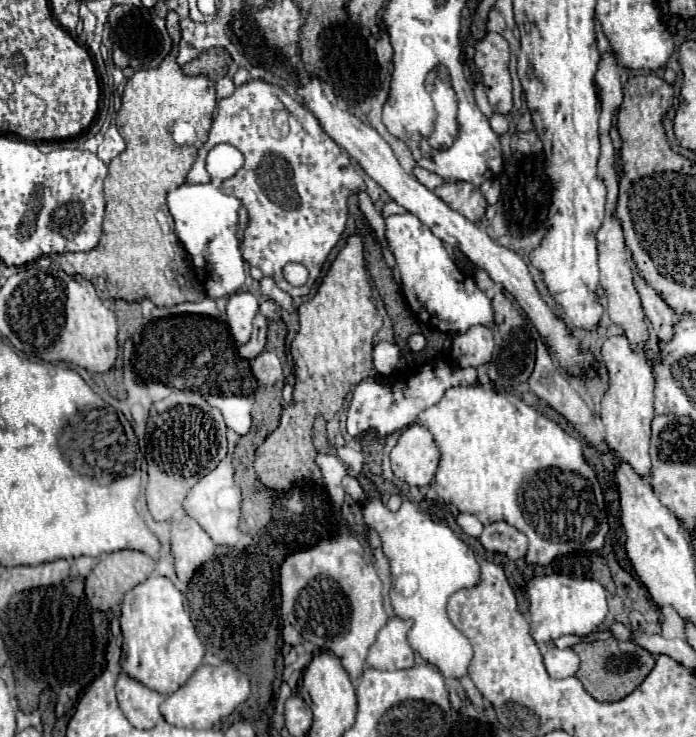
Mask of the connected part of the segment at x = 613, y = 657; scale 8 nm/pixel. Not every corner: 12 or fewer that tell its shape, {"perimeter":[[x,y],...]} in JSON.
{"perimeter":[[616,638],[576,644],[578,680],[598,702],[632,694],[650,652]]}

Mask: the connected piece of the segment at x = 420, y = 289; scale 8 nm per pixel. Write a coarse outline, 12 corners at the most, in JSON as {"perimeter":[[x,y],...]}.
{"perimeter":[[414,214],[386,238],[418,320],[494,326],[492,300]]}

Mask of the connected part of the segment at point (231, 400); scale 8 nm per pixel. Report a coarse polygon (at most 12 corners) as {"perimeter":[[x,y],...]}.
{"perimeter":[[208,394],[228,428],[248,434],[252,396]]}

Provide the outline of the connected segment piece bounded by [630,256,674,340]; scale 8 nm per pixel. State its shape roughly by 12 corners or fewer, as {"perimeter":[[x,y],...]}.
{"perimeter":[[638,274],[634,286],[642,308],[660,340],[672,338],[674,312],[666,300]]}

